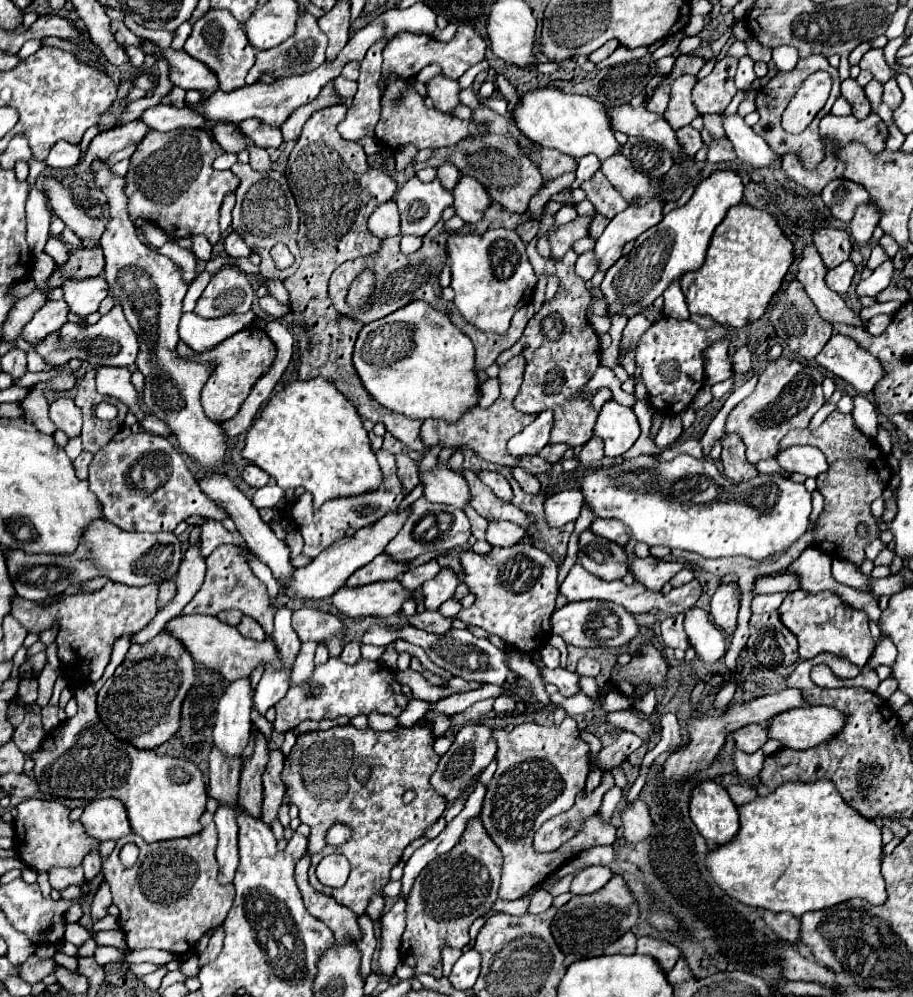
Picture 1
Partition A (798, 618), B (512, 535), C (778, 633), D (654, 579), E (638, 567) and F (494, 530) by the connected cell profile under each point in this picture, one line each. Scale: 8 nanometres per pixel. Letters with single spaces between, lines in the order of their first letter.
A
B F
C
D E

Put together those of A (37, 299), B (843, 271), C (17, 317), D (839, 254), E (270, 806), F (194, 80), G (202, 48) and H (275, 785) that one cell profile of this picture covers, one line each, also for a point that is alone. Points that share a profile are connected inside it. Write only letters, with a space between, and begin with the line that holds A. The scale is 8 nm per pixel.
A C
B
D
E H
F
G

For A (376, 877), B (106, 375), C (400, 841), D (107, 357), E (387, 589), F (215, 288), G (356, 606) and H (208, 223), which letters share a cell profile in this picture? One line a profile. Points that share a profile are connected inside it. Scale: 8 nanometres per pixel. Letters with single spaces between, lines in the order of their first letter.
A C
B
D
E G
F
H

